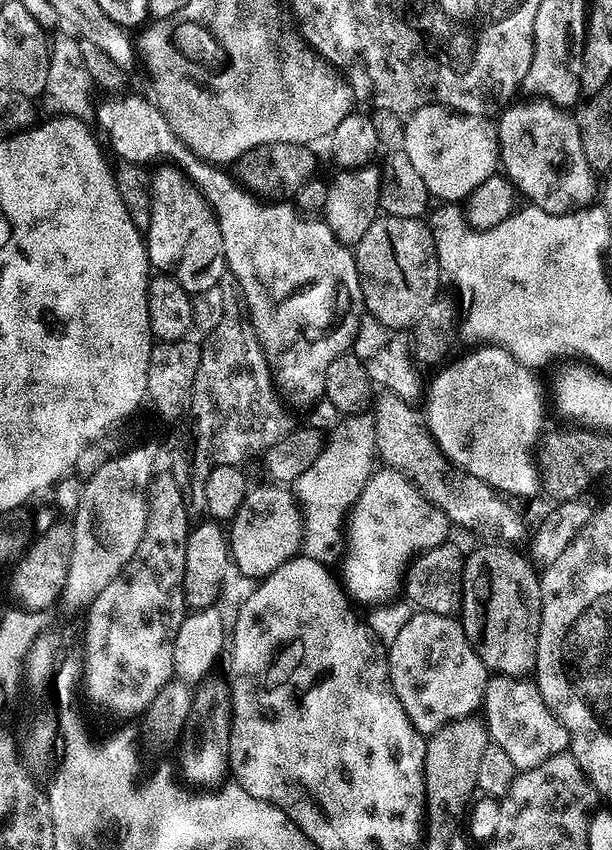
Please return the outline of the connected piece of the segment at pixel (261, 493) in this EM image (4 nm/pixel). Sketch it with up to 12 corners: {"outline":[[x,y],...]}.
{"outline":[[249,487],[226,535],[235,571],[259,582],[301,551],[287,487]]}

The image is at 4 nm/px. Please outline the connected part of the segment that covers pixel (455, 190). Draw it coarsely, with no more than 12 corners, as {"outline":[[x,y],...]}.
{"outline":[[422,106],[402,151],[429,197],[464,202],[497,171],[491,119]]}

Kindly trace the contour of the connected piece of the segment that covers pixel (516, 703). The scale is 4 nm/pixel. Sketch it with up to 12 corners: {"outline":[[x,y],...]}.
{"outline":[[493,675],[482,719],[518,770],[569,751],[531,679]]}

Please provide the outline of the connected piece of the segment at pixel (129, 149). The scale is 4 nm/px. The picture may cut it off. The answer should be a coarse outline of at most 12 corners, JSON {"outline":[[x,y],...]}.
{"outline":[[151,99],[94,108],[125,164],[212,207],[281,389],[320,400],[365,315],[353,249],[195,156]]}

